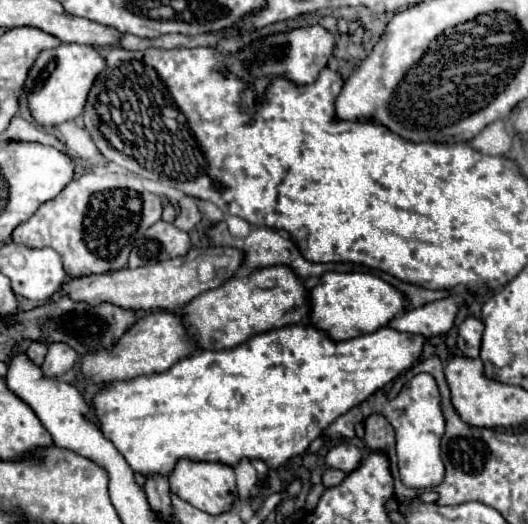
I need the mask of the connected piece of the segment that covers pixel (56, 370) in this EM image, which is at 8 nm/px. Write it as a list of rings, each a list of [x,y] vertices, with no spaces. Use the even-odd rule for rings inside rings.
[[[52,343],[52,345],[48,345],[48,355],[42,363],[42,369],[50,377],[60,377],[66,371],[70,371],[76,361],[78,361],[78,353],[70,345]]]

